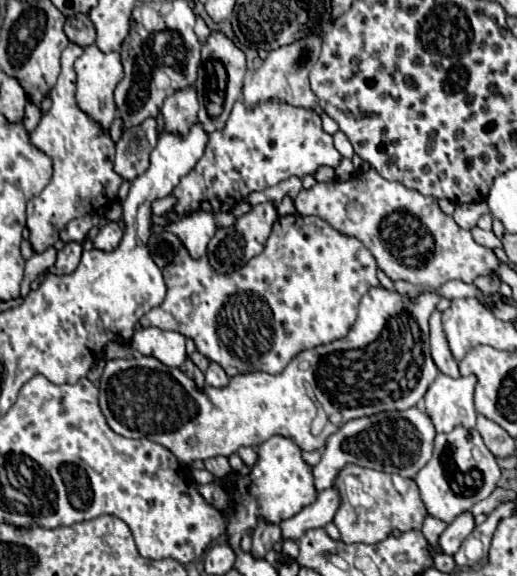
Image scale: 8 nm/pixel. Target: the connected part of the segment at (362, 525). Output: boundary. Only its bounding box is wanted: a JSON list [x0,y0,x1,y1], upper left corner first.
[333,464,425,544]

